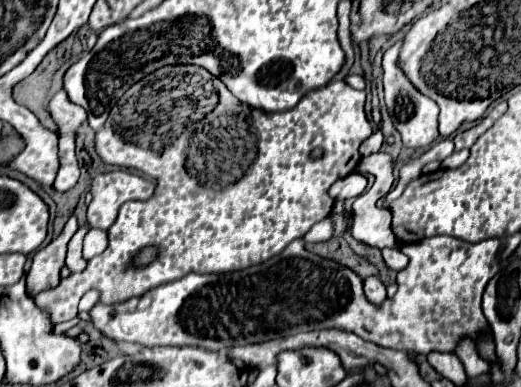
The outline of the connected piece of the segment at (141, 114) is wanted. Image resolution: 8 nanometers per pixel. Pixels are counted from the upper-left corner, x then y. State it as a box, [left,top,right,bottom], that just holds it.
[36,65,372,323]

